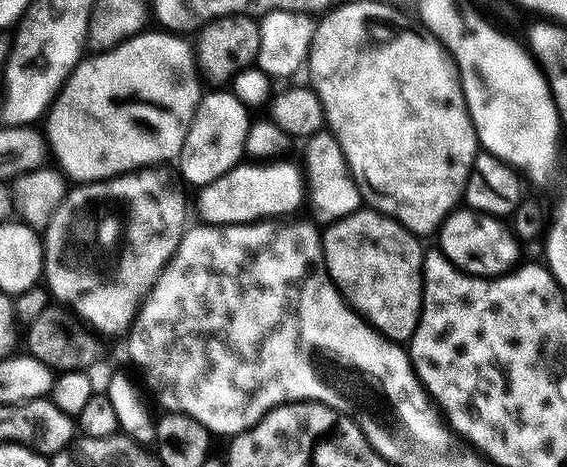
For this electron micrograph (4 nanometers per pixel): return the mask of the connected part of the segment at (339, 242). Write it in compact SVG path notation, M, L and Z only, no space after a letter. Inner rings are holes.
M359 207L355 213L329 222L321 230L322 254L326 271L346 304L355 309L372 328L389 341L409 342L416 331L422 310L422 254L424 245L419 238L403 227L395 217L389 217L369 207Z

